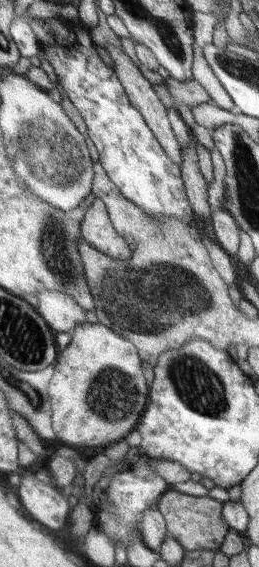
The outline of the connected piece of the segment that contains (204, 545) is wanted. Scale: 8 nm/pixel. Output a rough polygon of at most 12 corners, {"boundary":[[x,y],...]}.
{"boundary":[[169,489],[159,501],[187,551],[220,551],[223,504]]}

